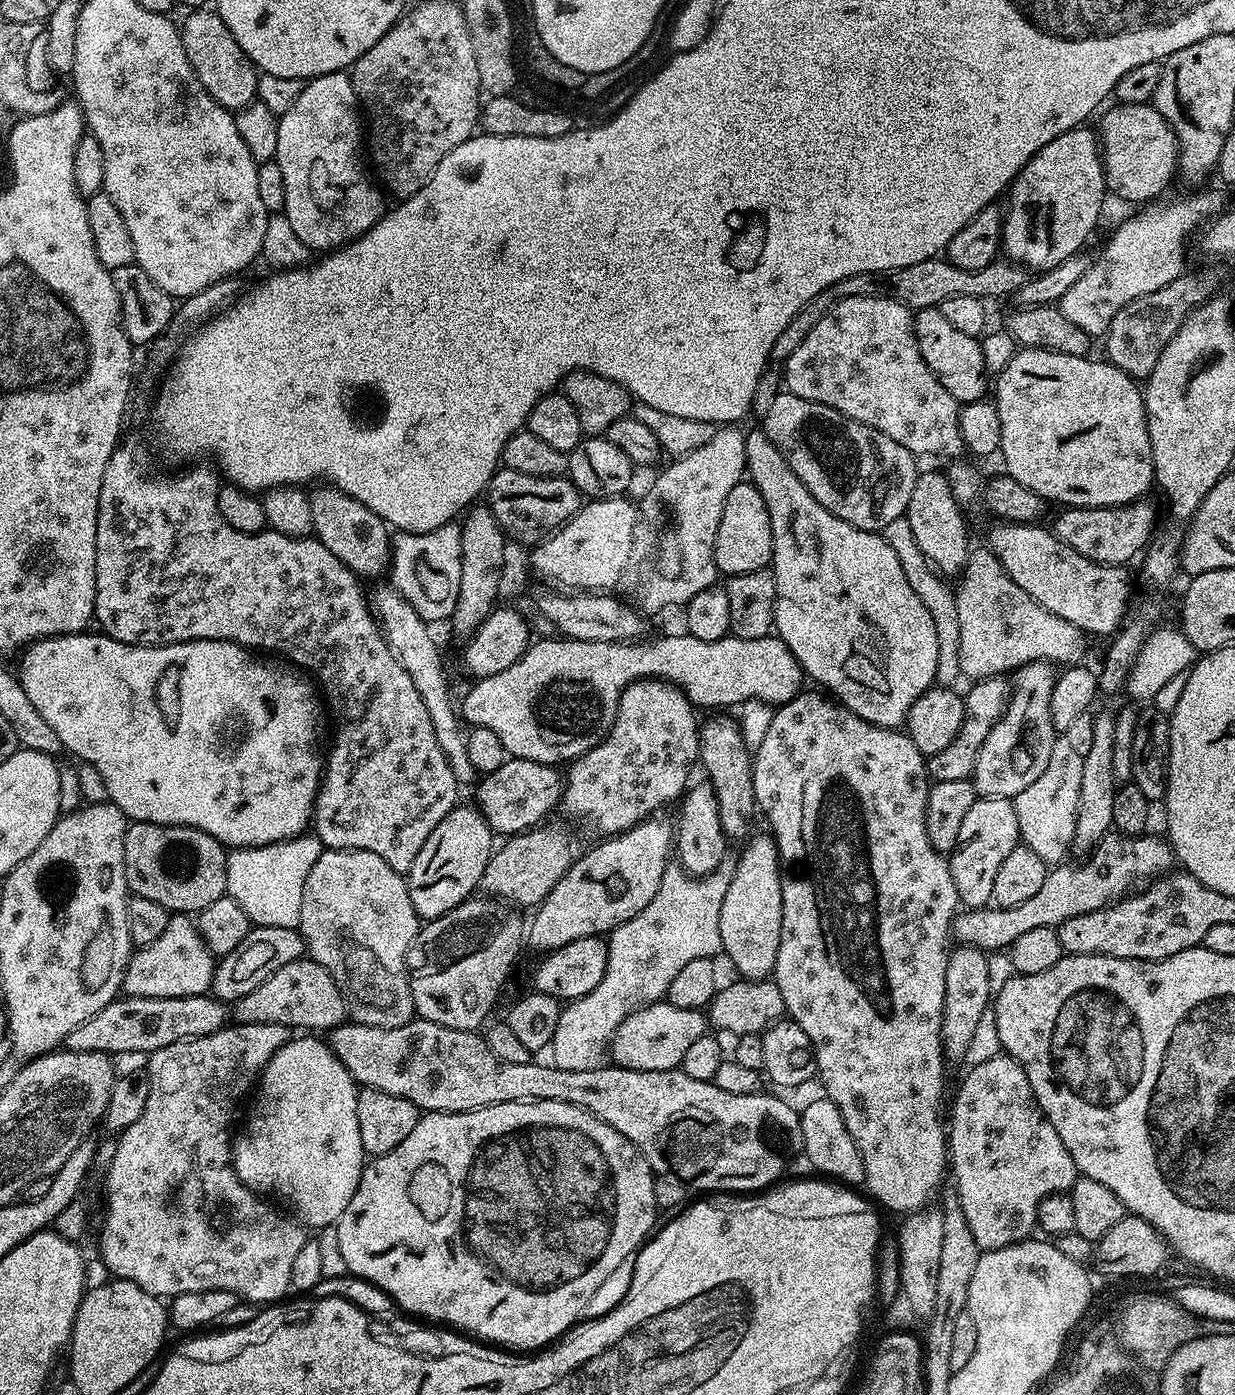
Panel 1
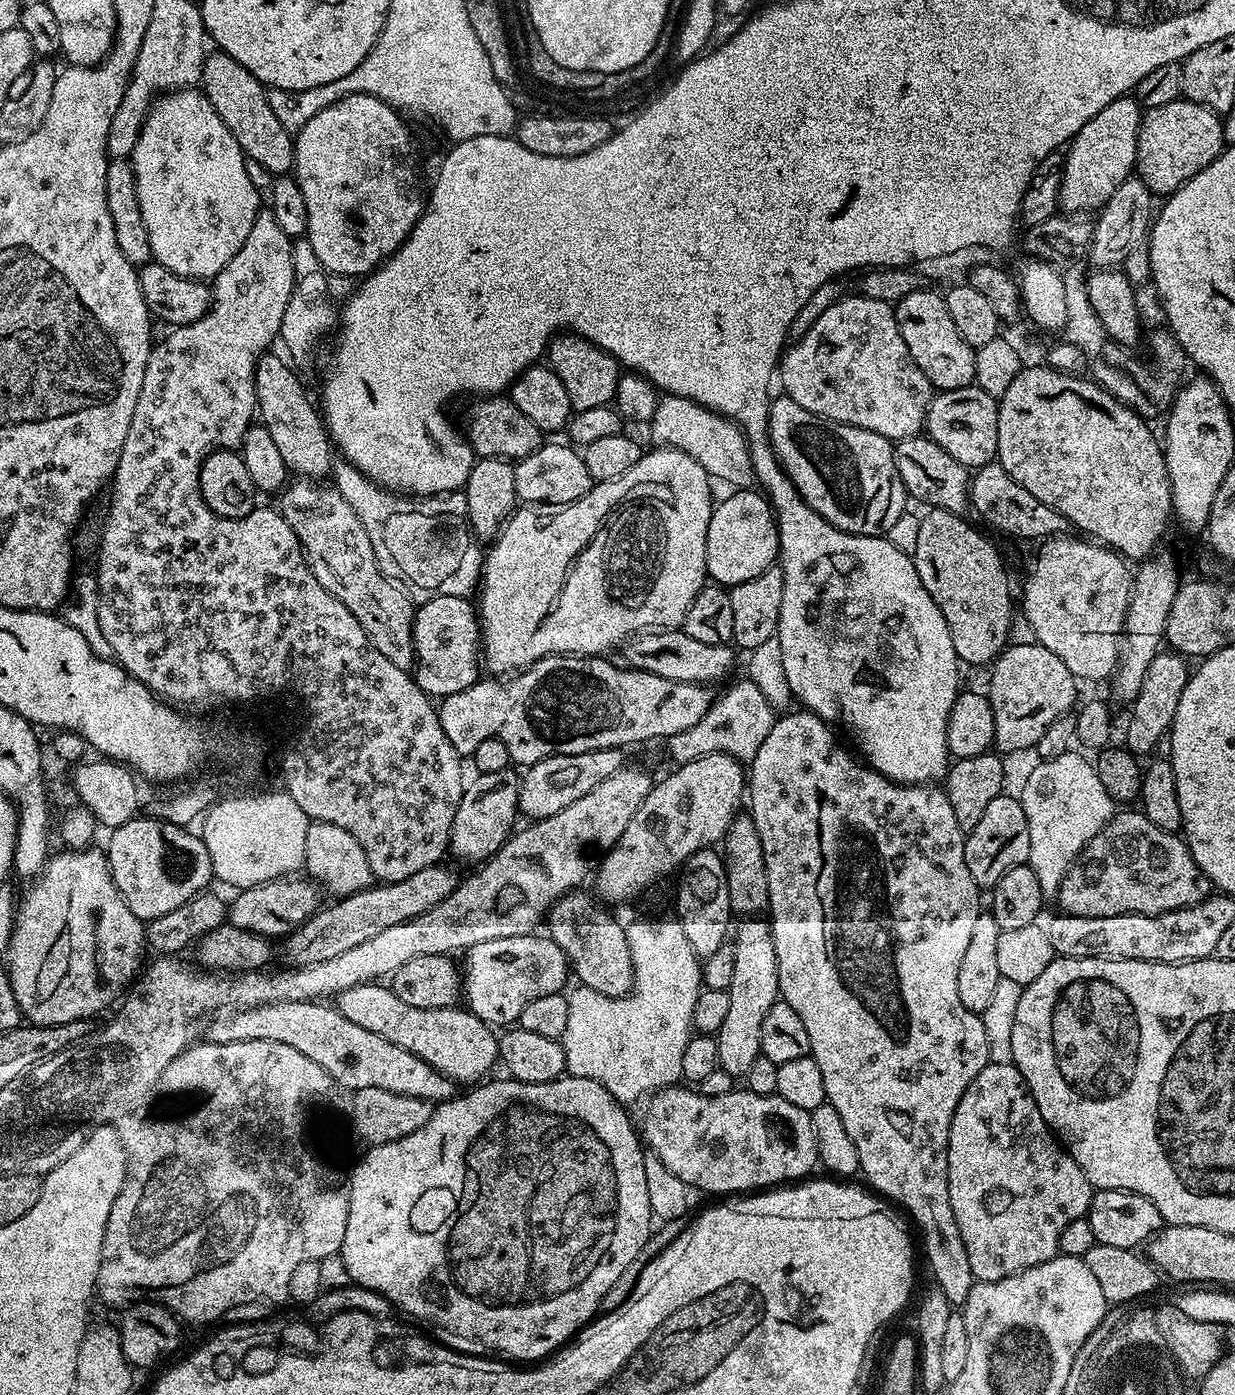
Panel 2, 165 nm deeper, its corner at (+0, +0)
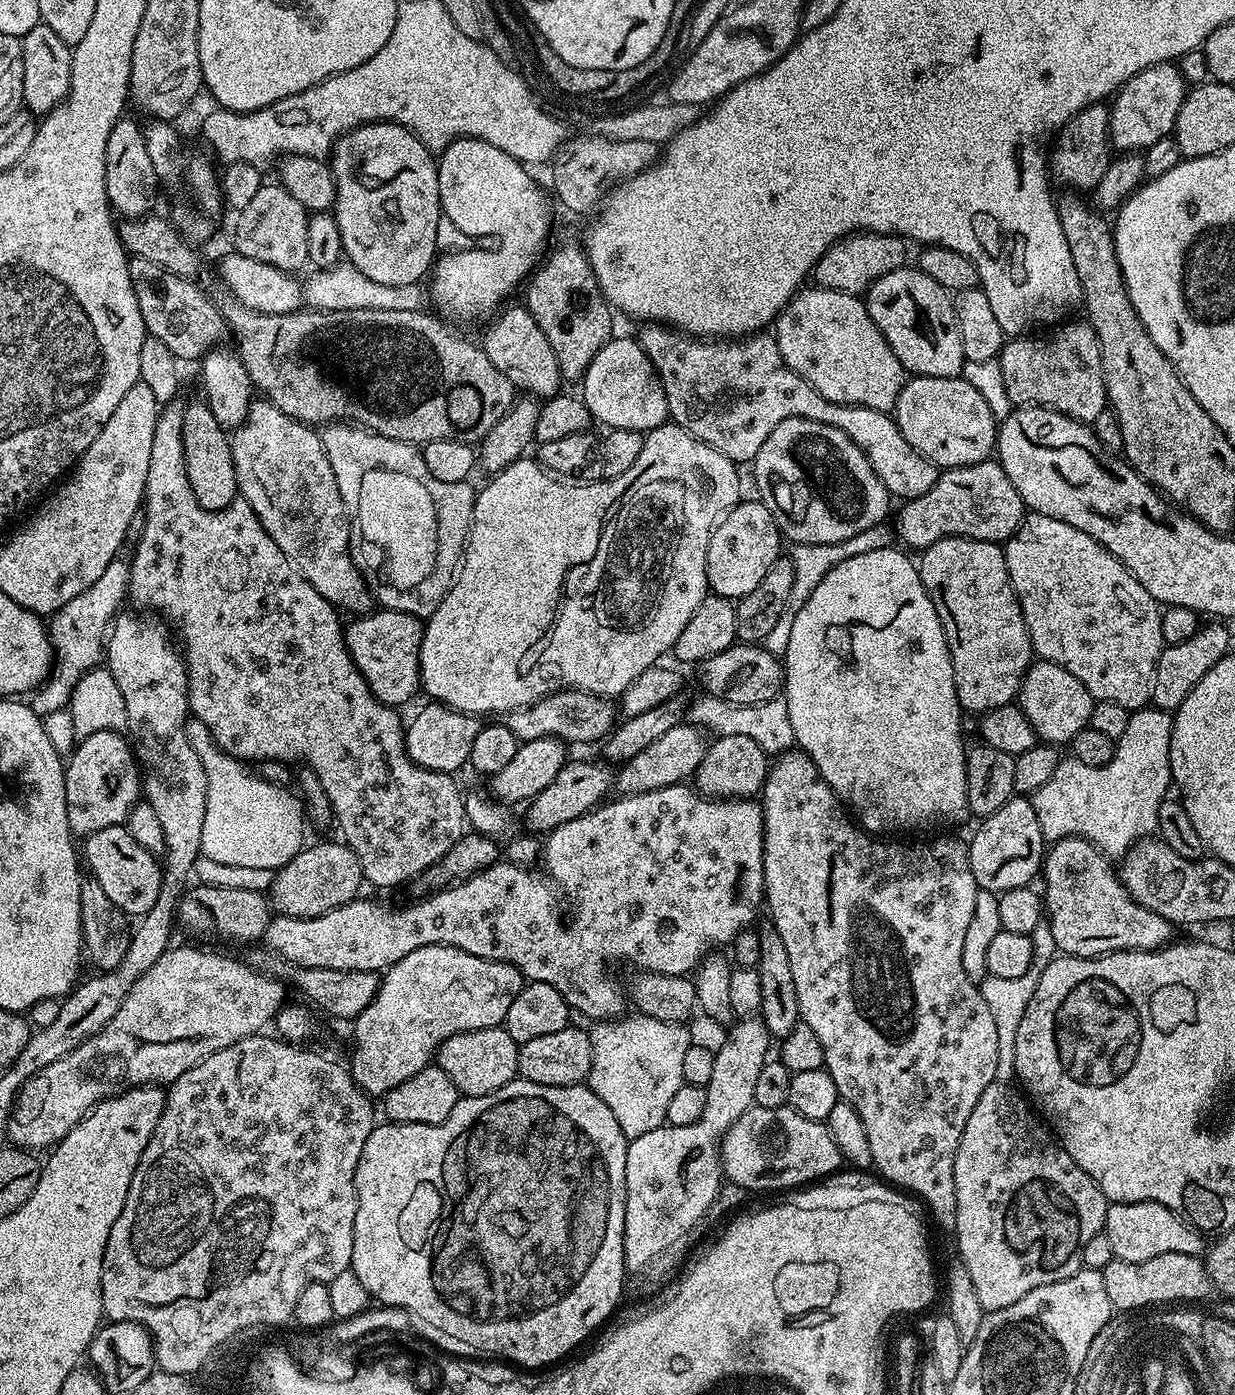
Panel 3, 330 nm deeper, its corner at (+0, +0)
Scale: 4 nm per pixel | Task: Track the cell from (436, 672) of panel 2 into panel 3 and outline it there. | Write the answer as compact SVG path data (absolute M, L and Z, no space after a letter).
M373 610L360 614L356 620L344 629L344 641L348 653L358 666L362 678L370 690L384 704L401 706L412 700L421 691L420 683L420 647L424 637L425 621L409 612L391 610Z

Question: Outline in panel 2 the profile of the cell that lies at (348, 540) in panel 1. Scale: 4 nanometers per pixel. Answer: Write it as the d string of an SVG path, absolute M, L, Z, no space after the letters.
M265 354L256 363L254 386L259 423L263 424L266 430L270 430L270 438L274 438L278 445L278 451L282 453L282 462L286 462L289 473L305 480L323 481L331 473L334 463L328 430L324 427L313 397L312 400L308 397L303 382L296 377L295 370L291 368L293 365L283 355L272 355Z

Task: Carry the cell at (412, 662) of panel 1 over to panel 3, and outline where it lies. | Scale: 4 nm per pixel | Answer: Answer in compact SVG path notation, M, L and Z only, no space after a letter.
M256 398L248 408L248 417L231 433L230 439L239 495L243 503L254 510L266 534L274 538L278 550L286 554L288 561L303 574L306 582L310 582L310 586L314 586L314 590L318 590L318 594L322 594L322 598L326 598L337 610L351 614L373 611L374 597L368 591L364 575L356 568L354 552L350 547L350 513L342 502L342 494L338 490L338 482L334 478L321 433L315 427L282 414L282 410L278 410L269 400Z

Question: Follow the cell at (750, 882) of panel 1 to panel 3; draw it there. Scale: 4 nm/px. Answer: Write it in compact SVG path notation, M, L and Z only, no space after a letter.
M744 1018L731 1025L732 1033L721 1048L715 1049L714 1071L706 1086L706 1107L702 1118L690 1126L661 1126L629 1140L626 1154L626 1218L624 1219L624 1262L643 1264L653 1252L660 1251L664 1244L684 1232L684 1228L701 1223L708 1215L708 1208L719 1194L722 1185L720 1167L720 1140L728 1127L746 1110L755 1105L755 1086L758 1074L770 1060L768 1042L770 1035L760 1018Z

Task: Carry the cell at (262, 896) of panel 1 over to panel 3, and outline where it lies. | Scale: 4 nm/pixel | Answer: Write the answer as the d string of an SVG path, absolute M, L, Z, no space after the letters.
M192 718L184 728L192 736L190 746L200 756L208 779L206 818L202 827L201 853L226 866L262 866L279 870L305 847L304 805L295 796L260 776L248 773L249 765L226 754L214 741L202 721Z

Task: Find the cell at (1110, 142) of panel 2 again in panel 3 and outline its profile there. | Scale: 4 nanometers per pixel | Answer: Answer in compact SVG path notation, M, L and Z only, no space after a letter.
M1175 63L1152 64L1134 78L1130 78L1115 93L1110 104L1108 134L1117 153L1140 152L1154 146L1162 138L1172 136L1178 110L1186 95L1184 75Z

